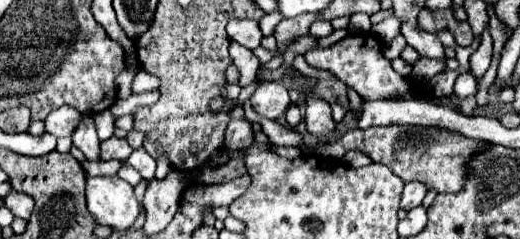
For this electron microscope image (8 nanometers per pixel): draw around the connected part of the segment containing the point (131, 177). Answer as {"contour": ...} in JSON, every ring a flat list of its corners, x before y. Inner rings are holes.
{"contour":[[127,163,119,169,119,173,117,173,117,175,119,175,121,179,125,179,125,181,127,181,129,185,133,185,133,187,135,187,137,183,141,183,141,175,139,175,131,165,127,165]]}

